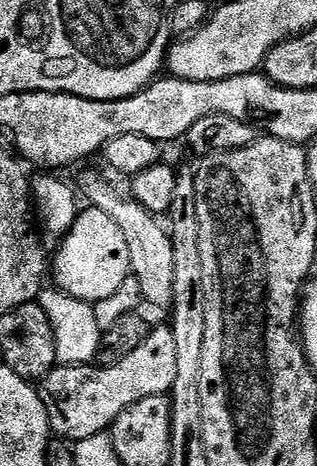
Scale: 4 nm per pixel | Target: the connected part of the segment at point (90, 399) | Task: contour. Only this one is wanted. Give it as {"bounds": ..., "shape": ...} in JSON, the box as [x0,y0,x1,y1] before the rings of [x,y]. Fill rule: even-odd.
{"bounds":[37,325,177,441],"shape":[[[163,325],[152,329],[147,340],[117,365],[57,365],[43,376],[37,390],[45,405],[52,436],[78,441],[104,434],[129,405],[137,405],[145,397],[167,395],[173,377],[177,377],[177,348],[170,326]]]}

